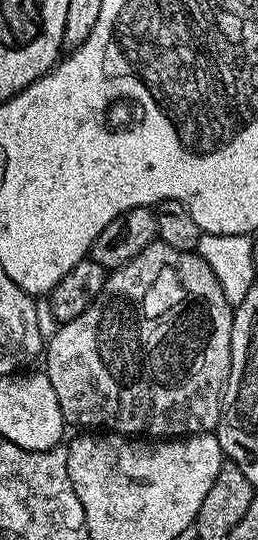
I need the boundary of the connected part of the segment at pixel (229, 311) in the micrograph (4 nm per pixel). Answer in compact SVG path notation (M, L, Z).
M154 242L146 246L131 262L127 262L122 268L114 268L106 275L105 288L97 296L97 301L86 310L83 314L79 314L79 318L74 320L66 320L58 327L56 335L50 337L47 347L43 352L43 371L51 382L51 386L55 386L55 398L59 398L59 410L63 414L66 425L77 427L77 430L104 430L105 432L115 432L118 436L128 436L130 438L184 438L186 436L198 436L200 432L213 432L217 423L221 421L221 398L225 394L225 383L229 377L229 367L231 366L231 326L233 325L234 305L227 302L227 298L223 294L223 288L219 286L219 282L215 278L215 274L211 274L211 266L207 266L207 262L202 256L198 256L196 251L184 252L176 248L164 244L162 242Z

